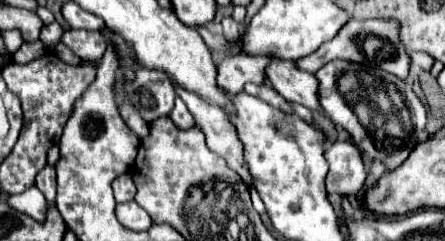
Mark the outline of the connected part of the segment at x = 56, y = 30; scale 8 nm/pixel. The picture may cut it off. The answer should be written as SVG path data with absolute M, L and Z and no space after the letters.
M54 21L49 25L44 25L41 33L40 40L46 45L55 45L60 42L61 35L63 34L64 29Z

